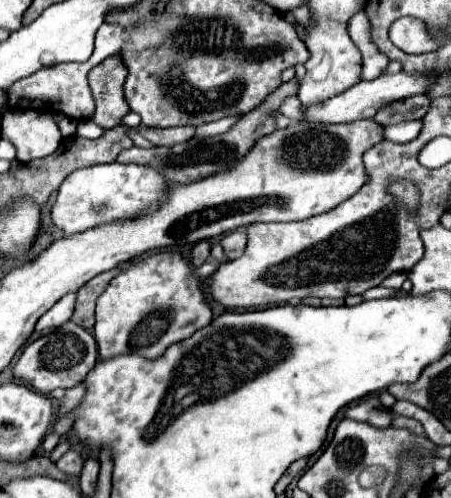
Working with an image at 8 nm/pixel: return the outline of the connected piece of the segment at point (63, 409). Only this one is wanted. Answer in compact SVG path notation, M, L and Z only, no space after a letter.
M79 384L79 386L75 386L75 388L69 388L69 390L65 392L63 400L59 400L57 418L63 418L71 408L75 408L83 396L85 396L85 388L83 388L83 384Z

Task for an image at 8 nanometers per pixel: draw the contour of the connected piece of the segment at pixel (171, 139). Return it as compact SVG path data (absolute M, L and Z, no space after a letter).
M179 126L179 128L149 128L149 140L155 146L173 146L177 142L185 142L187 138L191 138L195 134L193 126Z

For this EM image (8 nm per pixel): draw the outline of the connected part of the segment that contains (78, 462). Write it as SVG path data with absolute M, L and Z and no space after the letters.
M69 450L63 458L57 460L57 468L69 476L79 476L81 468L83 468L83 458L79 452L75 450Z

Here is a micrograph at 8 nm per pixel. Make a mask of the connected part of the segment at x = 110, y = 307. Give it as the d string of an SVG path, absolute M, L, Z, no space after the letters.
M159 252L147 258L141 258L139 262L123 262L119 264L121 272L111 280L103 296L97 300L97 324L95 324L95 340L99 346L99 356L117 356L117 354L143 354L147 358L161 356L167 346L189 338L195 330L207 326L213 318L211 304L205 298L203 292L203 280L195 278L195 266L183 258L179 252Z

